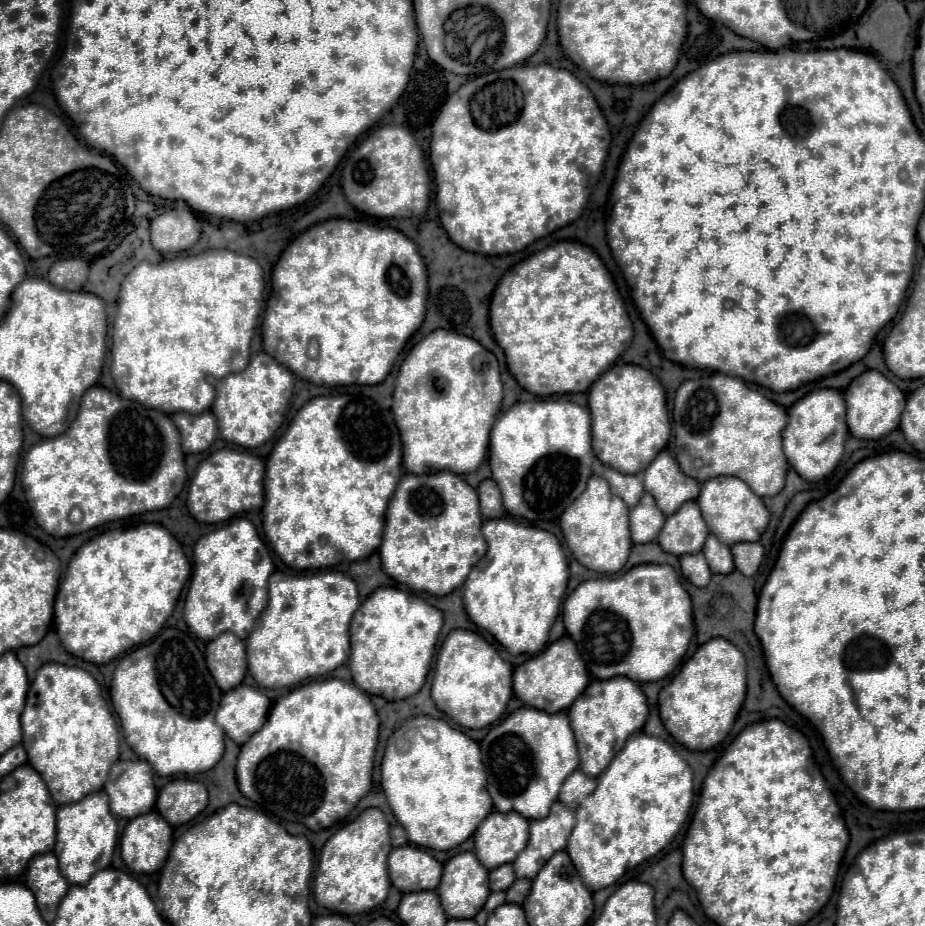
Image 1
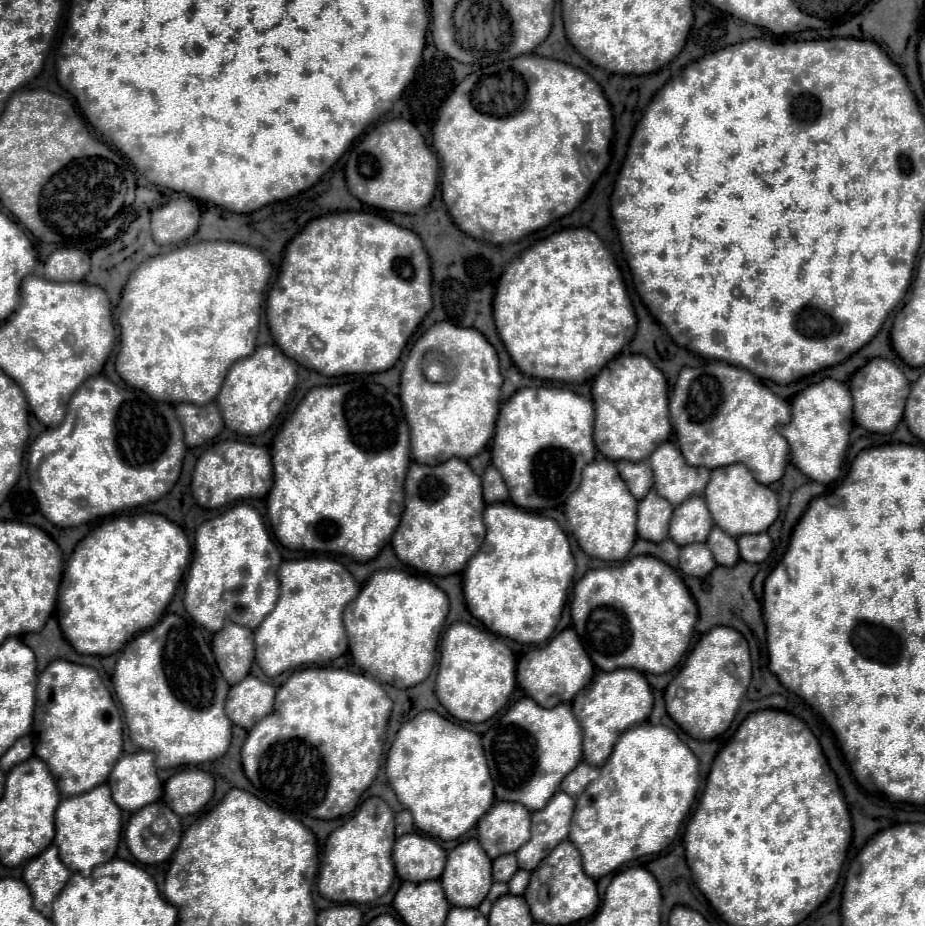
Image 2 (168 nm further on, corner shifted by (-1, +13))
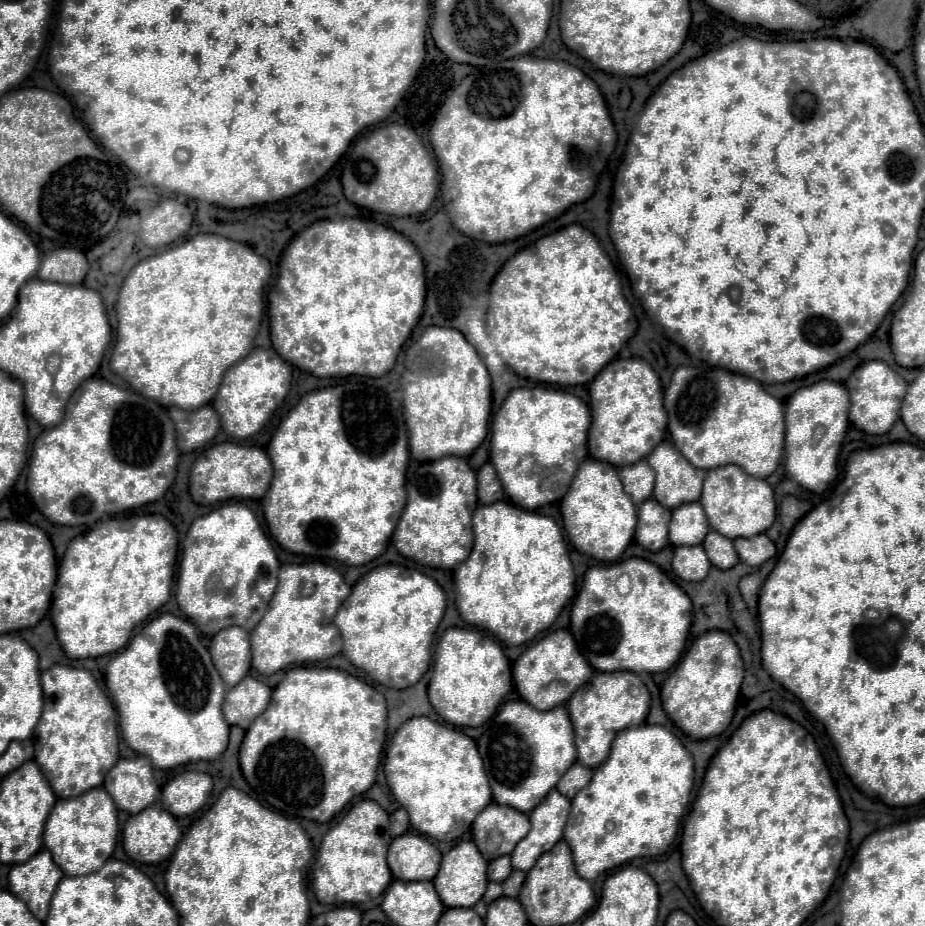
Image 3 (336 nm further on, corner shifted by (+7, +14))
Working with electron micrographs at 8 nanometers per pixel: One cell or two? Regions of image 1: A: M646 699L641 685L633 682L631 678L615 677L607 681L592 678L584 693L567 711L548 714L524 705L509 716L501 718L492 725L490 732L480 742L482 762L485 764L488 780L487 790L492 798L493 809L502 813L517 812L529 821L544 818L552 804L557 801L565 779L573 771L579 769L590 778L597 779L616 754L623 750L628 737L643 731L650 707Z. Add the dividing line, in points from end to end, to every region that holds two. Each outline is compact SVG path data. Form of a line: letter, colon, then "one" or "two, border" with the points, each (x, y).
A: two, border (567, 711), (568, 725), (572, 730), (579, 758), (579, 768)

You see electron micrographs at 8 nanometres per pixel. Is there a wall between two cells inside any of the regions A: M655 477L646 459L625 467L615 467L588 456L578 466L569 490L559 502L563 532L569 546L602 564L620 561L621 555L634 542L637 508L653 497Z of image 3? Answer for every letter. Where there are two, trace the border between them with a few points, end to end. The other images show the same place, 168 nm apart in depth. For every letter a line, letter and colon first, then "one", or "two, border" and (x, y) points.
A: two, border (618, 467), (617, 472), (621, 486), (637, 507)

